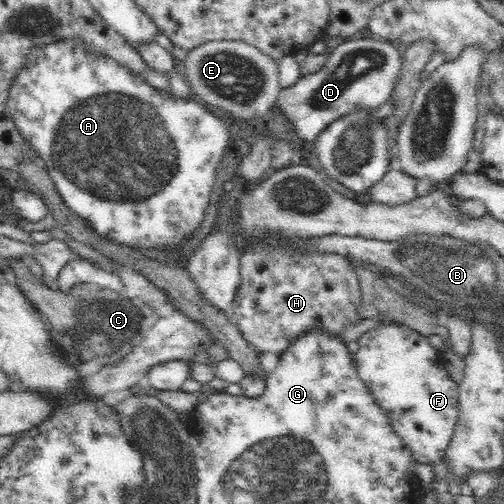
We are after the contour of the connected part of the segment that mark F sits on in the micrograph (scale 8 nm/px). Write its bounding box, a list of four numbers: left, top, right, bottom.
[355,325,459,465]

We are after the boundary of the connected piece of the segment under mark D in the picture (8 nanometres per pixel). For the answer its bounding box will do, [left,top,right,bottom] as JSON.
[272,37,401,143]

